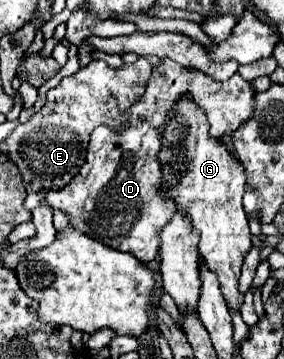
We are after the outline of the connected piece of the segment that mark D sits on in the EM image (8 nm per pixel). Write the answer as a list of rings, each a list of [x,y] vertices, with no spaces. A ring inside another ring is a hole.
[[[161,58],[161,62],[153,66],[153,76],[141,100],[125,112],[129,124],[121,130],[121,134],[113,128],[97,126],[91,132],[85,164],[77,176],[73,176],[65,188],[47,192],[47,196],[29,192],[23,200],[25,208],[33,210],[35,206],[47,202],[51,208],[63,210],[69,216],[71,226],[85,236],[99,240],[109,248],[129,252],[141,262],[151,262],[159,250],[161,228],[177,210],[175,198],[161,184],[161,164],[157,160],[157,152],[161,150],[161,126],[169,120],[173,106],[177,106],[185,94],[189,94],[193,102],[205,110],[211,124],[209,134],[213,134],[213,138],[231,134],[253,116],[255,90],[239,74],[233,74],[225,82],[217,82],[201,70],[185,68],[175,60]]]

